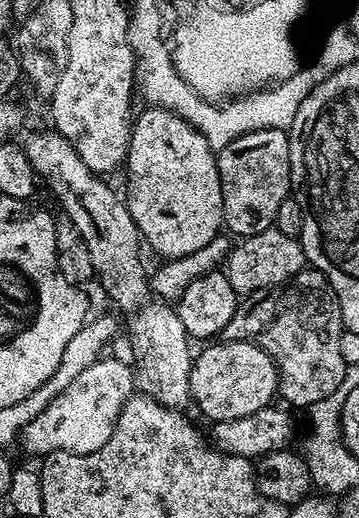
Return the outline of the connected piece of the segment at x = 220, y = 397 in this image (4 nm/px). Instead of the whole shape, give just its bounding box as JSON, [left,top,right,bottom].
[189,340,278,421]

